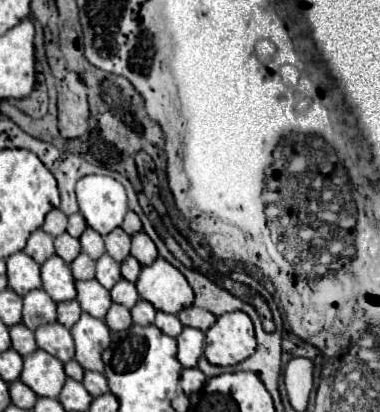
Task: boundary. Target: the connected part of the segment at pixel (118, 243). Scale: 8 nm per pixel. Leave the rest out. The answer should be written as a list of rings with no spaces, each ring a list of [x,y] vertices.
[[[113,229],[107,237],[105,237],[105,251],[115,259],[115,261],[123,261],[129,251],[131,251],[131,237],[121,229]]]

